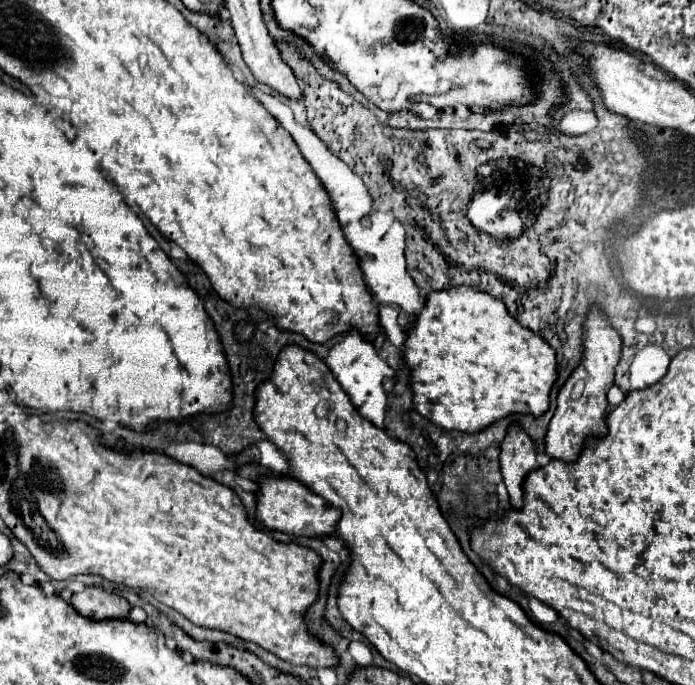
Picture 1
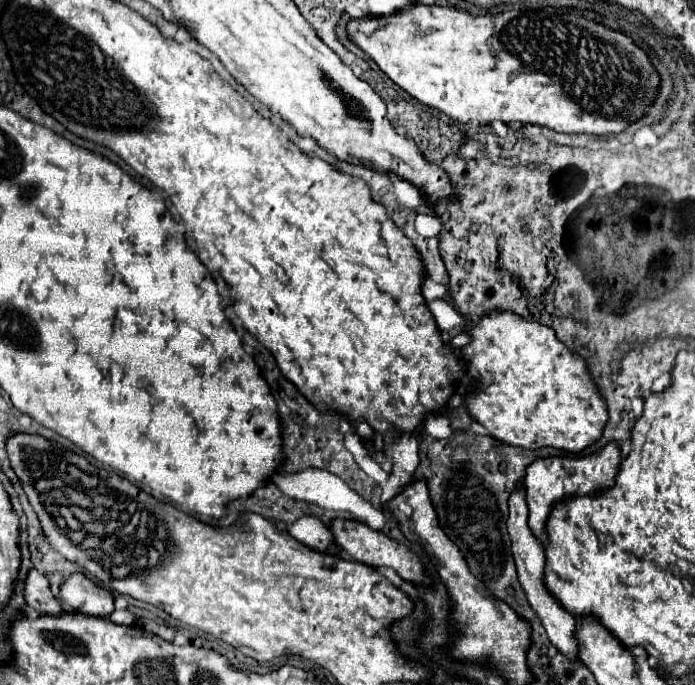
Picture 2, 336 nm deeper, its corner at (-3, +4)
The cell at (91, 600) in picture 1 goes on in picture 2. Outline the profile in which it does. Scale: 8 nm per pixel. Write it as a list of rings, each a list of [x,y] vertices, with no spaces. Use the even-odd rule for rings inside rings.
[[[71,574],[61,584],[61,598],[81,614],[101,618],[113,612],[113,594],[83,574]]]

